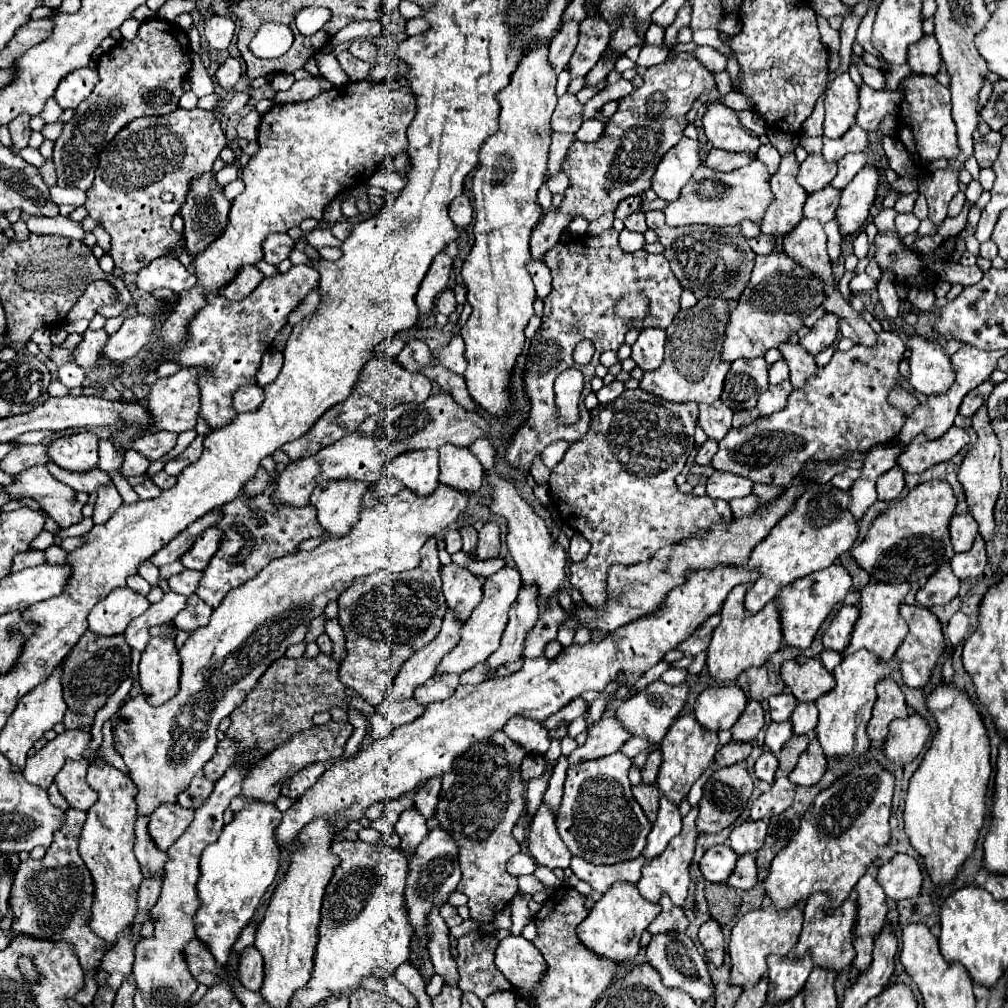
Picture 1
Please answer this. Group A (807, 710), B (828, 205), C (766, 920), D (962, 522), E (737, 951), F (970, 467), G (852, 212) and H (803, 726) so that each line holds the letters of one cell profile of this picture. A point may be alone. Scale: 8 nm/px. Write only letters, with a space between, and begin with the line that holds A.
A H
B
C E
D
F
G

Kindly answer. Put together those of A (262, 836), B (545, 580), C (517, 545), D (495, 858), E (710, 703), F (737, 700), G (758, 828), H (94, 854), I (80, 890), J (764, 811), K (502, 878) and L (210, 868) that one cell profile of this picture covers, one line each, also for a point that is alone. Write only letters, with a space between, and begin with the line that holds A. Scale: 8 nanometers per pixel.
A L
B C
D K
E F
G
H
I
J

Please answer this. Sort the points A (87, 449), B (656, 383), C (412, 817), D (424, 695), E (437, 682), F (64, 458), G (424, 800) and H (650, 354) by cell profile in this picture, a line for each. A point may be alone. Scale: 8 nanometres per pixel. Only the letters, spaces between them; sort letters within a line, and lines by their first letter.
A F
B
C
D E
G
H

